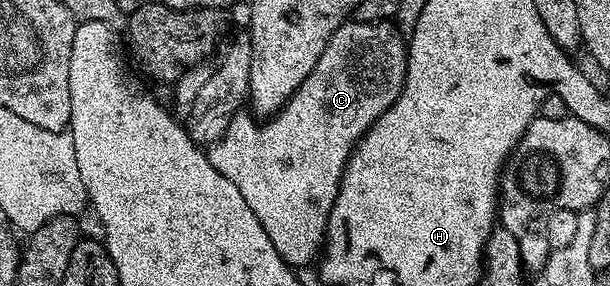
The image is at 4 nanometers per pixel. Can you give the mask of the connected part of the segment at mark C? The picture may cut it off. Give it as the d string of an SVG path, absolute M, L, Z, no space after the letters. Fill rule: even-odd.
M350 20L344 22L335 32L335 36L331 36L327 48L323 48L323 56L319 56L319 64L315 64L315 68L311 68L311 76L307 76L307 80L303 80L303 84L299 84L297 91L290 96L289 101L276 114L268 120L262 121L265 122L262 126L256 126L253 123L255 118L252 113L238 112L235 116L231 116L231 124L227 124L227 132L223 132L221 139L208 147L207 153L213 167L223 176L227 176L227 180L231 180L231 184L235 184L235 188L239 188L239 192L243 192L243 200L247 200L251 212L255 212L255 216L259 216L259 224L263 224L263 230L267 232L267 236L271 236L271 244L275 244L275 252L279 252L279 256L283 256L283 260L289 266L302 268L301 266L307 265L313 257L316 259L322 253L325 229L329 223L331 208L335 204L337 193L341 187L341 177L345 171L345 165L349 162L349 155L353 153L353 147L361 139L361 135L367 133L369 125L383 112L387 112L387 108L391 108L391 104L400 96L405 83L406 57L406 39L402 37L392 21L358 22Z

